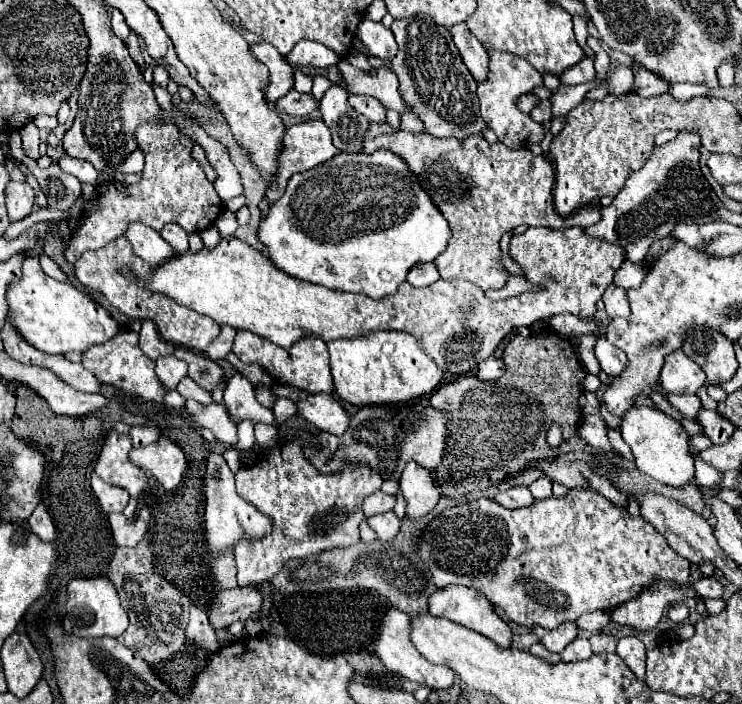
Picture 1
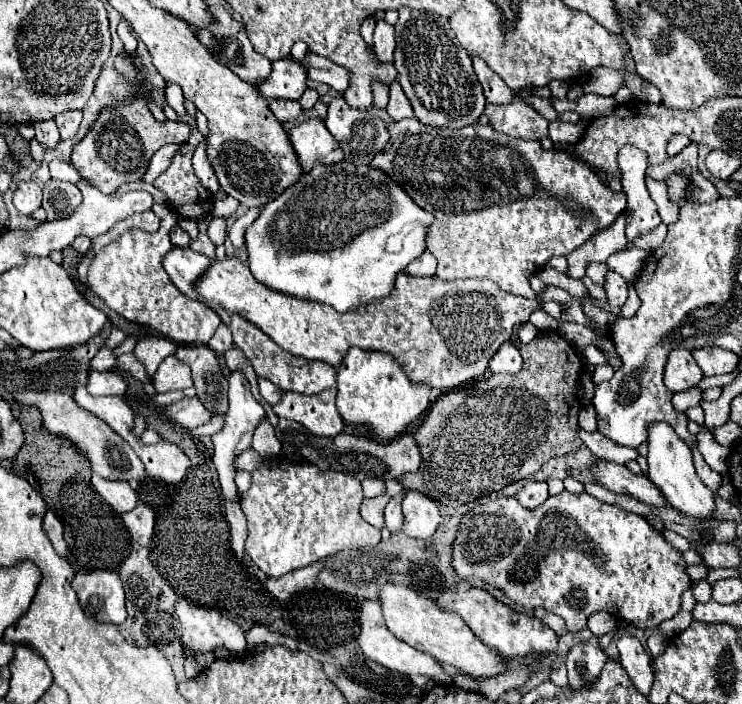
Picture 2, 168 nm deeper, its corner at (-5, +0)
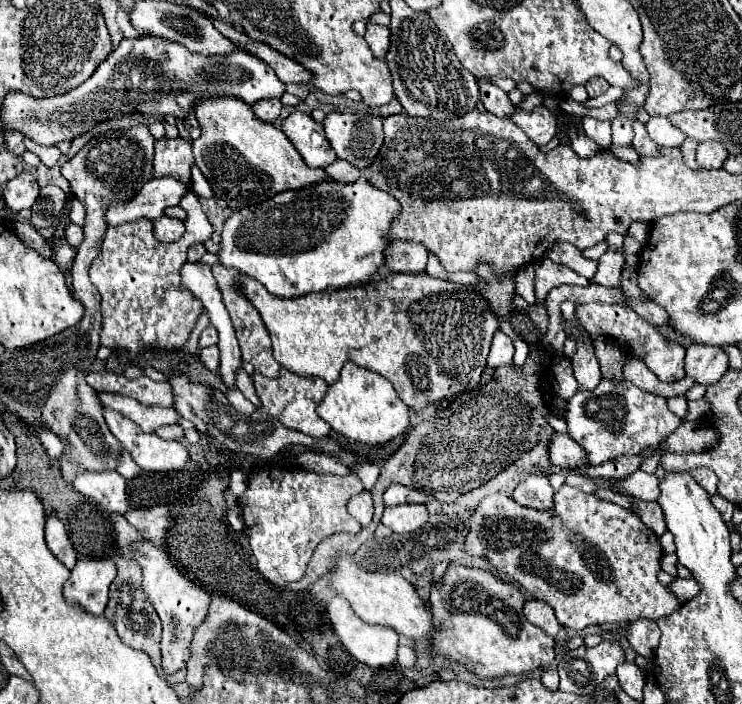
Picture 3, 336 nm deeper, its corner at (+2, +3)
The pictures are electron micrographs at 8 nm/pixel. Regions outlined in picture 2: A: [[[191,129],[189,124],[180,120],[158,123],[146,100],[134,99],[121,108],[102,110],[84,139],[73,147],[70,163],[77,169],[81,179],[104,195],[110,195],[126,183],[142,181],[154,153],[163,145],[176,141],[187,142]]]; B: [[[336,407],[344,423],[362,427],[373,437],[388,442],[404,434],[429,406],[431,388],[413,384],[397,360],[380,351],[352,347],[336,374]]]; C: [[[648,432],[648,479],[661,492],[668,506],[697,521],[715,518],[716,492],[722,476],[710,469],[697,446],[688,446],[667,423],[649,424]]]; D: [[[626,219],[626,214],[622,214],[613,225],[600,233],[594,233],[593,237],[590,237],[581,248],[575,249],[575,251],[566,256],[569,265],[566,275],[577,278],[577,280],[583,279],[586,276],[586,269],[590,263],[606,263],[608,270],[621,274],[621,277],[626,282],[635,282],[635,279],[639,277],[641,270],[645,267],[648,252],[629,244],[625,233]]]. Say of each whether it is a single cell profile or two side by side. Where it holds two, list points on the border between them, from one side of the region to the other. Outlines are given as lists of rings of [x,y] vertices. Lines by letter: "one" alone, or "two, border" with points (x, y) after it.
A: one
B: one
C: two, border (690, 446), (692, 463), (696, 474), (715, 492)
D: two, border (629, 245), (614, 252), (606, 262)

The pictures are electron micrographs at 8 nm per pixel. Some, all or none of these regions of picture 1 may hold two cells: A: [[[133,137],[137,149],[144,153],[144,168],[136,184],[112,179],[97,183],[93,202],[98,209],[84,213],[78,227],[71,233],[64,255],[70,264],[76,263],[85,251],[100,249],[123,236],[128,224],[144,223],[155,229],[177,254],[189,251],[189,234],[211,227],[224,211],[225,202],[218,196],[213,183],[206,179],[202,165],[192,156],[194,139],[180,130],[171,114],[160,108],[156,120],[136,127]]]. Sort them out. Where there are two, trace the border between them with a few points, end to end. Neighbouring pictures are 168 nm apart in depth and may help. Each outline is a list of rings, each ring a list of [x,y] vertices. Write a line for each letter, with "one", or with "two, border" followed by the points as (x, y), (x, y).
A: two, border (159, 232), (168, 222), (175, 222), (188, 234)

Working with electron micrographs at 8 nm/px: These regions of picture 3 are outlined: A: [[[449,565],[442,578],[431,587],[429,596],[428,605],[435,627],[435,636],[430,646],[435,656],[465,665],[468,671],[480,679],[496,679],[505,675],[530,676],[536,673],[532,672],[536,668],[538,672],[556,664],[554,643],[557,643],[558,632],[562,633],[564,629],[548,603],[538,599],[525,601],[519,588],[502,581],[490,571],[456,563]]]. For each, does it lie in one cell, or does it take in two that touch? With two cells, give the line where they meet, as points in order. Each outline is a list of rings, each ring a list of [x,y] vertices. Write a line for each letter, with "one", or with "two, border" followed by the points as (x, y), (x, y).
A: two, border (525, 601), (522, 607), (524, 616), (530, 622), (556, 638)

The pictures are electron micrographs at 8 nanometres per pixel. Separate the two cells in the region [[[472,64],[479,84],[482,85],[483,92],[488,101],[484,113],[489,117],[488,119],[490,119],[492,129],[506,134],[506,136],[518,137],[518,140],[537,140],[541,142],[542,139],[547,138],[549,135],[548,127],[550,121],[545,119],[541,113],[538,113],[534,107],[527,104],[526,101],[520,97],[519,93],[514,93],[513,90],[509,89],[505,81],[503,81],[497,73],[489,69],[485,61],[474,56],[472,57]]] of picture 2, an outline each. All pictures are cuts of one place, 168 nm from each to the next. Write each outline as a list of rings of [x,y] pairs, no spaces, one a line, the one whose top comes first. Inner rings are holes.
[[[474,56],[472,64],[488,104],[508,105],[510,101],[513,101],[514,91],[507,87],[505,81],[497,73],[489,69],[485,61]]]
[[[519,93],[508,105],[486,104],[484,113],[490,119],[490,126],[506,136],[518,137],[518,140],[537,140],[547,138],[550,121],[527,104]]]

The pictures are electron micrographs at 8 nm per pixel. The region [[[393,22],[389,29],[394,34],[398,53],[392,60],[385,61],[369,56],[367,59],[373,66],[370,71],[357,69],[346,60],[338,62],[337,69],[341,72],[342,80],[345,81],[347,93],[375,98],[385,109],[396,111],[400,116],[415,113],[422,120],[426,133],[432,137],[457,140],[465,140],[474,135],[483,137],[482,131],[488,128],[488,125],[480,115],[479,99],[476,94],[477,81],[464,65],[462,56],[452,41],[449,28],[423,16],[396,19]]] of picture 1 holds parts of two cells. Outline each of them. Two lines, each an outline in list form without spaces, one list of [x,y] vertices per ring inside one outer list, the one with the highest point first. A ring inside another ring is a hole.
[[[412,16],[393,21],[391,27],[398,47],[392,60],[367,59],[373,67],[387,66],[399,80],[399,89],[406,103],[422,120],[426,133],[436,138],[465,140],[471,136],[483,137],[488,125],[480,115],[476,94],[477,81],[462,61],[452,41],[449,28],[423,16]]]
[[[343,60],[338,62],[337,69],[345,81],[347,93],[375,98],[385,109],[396,111],[400,116],[414,113],[400,93],[398,77],[389,67],[379,66],[363,71]]]

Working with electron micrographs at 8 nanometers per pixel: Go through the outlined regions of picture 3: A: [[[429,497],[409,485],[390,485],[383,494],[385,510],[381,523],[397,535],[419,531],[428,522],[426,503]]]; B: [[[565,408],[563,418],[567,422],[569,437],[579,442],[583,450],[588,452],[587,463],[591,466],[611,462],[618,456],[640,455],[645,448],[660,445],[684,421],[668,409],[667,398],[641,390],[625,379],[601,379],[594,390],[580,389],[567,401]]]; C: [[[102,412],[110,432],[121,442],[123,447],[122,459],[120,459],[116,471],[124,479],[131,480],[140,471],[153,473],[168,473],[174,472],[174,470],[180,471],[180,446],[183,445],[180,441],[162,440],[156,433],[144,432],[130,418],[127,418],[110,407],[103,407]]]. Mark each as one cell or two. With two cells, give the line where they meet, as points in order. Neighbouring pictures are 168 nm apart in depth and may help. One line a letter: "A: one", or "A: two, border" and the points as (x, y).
A: two, border (425, 505), (417, 502), (406, 502), (385, 507)
B: one
C: two, border (123, 449), (131, 459), (141, 470)

